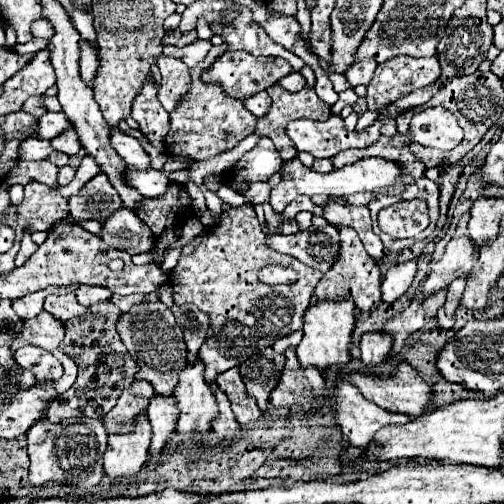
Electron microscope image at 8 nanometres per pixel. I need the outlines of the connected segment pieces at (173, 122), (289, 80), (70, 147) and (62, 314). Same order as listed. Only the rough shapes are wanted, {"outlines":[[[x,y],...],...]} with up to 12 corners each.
{"outlines":[[[190,70],[192,86],[170,114],[166,152],[206,160],[254,132],[258,118],[202,70]],[[292,72],[282,82],[282,88],[298,92],[306,80],[300,72]],[[74,128],[64,130],[50,144],[68,156],[80,152]],[[74,294],[48,296],[44,310],[54,318],[70,320],[88,314]]]}

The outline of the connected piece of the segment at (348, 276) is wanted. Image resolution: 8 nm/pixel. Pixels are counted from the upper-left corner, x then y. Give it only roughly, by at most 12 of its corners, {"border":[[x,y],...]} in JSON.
{"border":[[350,228],[340,258],[312,302],[354,298],[368,314],[382,302],[380,268]]}

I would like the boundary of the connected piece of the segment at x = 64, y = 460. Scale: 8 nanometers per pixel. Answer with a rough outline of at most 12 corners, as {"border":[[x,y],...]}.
{"border":[[38,420],[30,486],[100,484],[106,430]]}

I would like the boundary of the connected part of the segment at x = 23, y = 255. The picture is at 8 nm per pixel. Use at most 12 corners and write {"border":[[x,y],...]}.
{"border":[[24,230],[16,266],[22,266],[34,252],[36,244]]}

